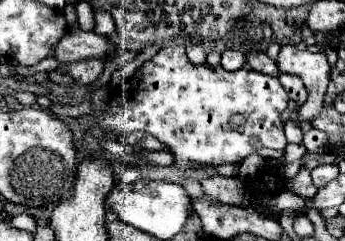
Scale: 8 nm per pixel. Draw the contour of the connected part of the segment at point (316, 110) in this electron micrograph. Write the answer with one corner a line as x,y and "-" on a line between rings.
281,46
279,52
279,68
283,72
295,74
303,80
309,98
300,107
300,119
312,123
323,108
323,96
329,84
329,62
323,52
313,54
309,50
297,46

